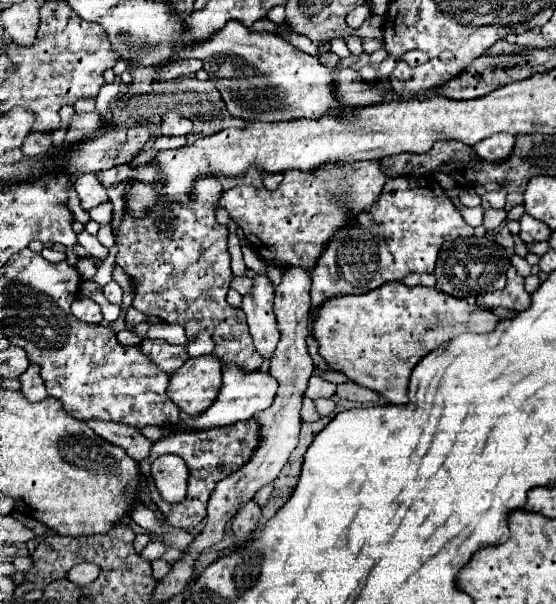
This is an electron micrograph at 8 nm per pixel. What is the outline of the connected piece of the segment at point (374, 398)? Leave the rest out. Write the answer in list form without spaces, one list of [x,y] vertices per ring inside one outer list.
[[[348,382],[348,384],[340,384],[338,386],[338,396],[344,398],[344,400],[352,400],[352,402],[362,402],[362,404],[368,404],[368,402],[378,402],[380,400],[380,394],[360,386],[360,384],[354,384],[354,382]]]

